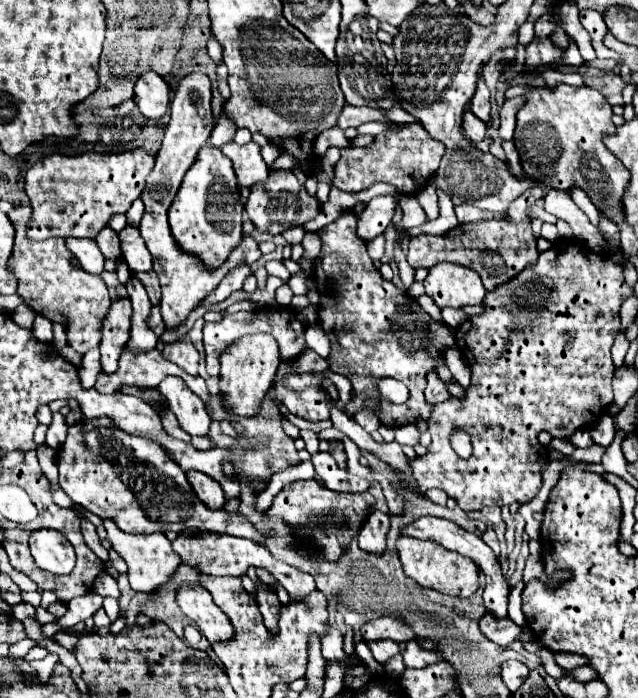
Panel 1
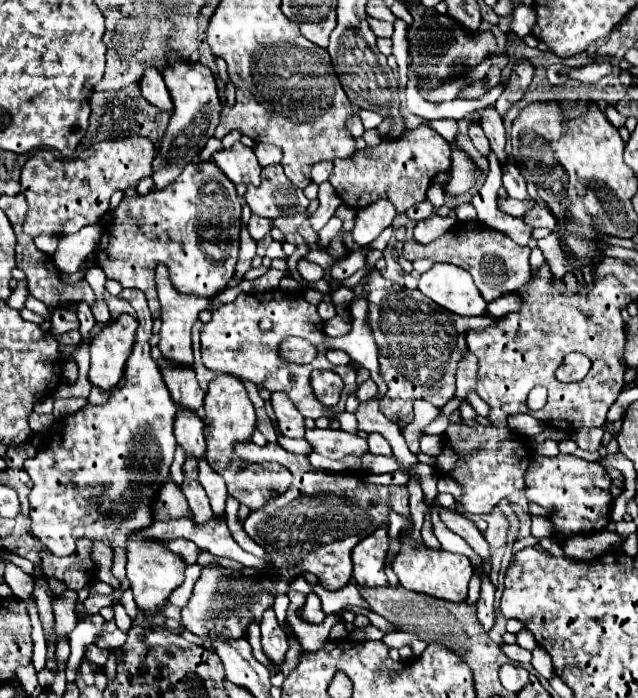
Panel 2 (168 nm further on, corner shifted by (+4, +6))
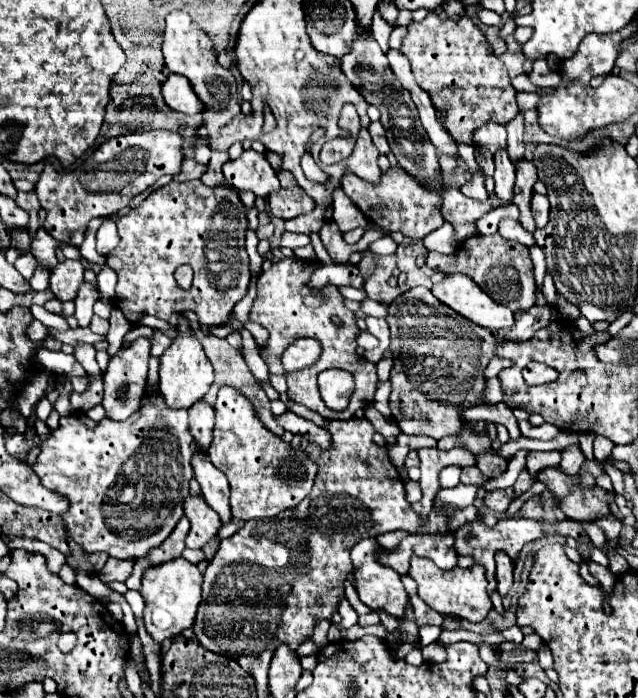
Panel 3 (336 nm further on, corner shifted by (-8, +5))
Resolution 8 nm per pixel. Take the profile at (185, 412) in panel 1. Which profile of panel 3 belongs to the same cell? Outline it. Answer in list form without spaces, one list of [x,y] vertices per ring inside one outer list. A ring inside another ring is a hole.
[[[196,449],[192,455],[192,469],[196,475],[196,481],[200,483],[204,501],[208,501],[208,505],[212,505],[212,509],[220,515],[222,523],[226,525],[232,515],[230,515],[230,487],[228,487],[228,479],[224,477],[224,473],[220,473],[220,469],[216,469],[210,461],[210,457],[206,457],[208,453],[202,449]]]

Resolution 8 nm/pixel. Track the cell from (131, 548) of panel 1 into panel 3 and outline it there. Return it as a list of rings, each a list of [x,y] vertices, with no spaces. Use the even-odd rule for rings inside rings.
[[[184,557],[166,561],[162,565],[154,565],[148,567],[142,575],[142,589],[140,589],[142,597],[144,597],[144,623],[146,623],[146,631],[158,641],[166,641],[176,637],[180,631],[192,627],[194,617],[196,617],[196,609],[200,605],[200,593],[202,593],[202,573],[198,571],[198,567],[190,561],[186,561]]]

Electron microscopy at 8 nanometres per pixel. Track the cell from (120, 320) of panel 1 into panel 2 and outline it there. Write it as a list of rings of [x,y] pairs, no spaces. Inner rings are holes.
[[[122,314],[104,328],[90,344],[90,384],[100,390],[112,390],[124,376],[124,364],[136,340],[138,322]]]

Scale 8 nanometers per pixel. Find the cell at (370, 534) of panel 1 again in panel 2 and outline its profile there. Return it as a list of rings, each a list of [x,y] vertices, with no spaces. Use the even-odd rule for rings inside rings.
[[[386,528],[376,530],[372,536],[360,540],[352,550],[352,580],[360,588],[380,588],[388,586],[386,574],[384,574],[384,558],[388,550],[386,540]]]

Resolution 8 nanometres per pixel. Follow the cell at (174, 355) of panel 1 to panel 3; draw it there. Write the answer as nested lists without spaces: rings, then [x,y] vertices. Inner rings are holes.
[[[202,399],[202,401],[196,401],[196,405],[188,409],[188,415],[190,415],[190,433],[194,441],[200,445],[200,449],[206,451],[212,441],[214,407]]]

